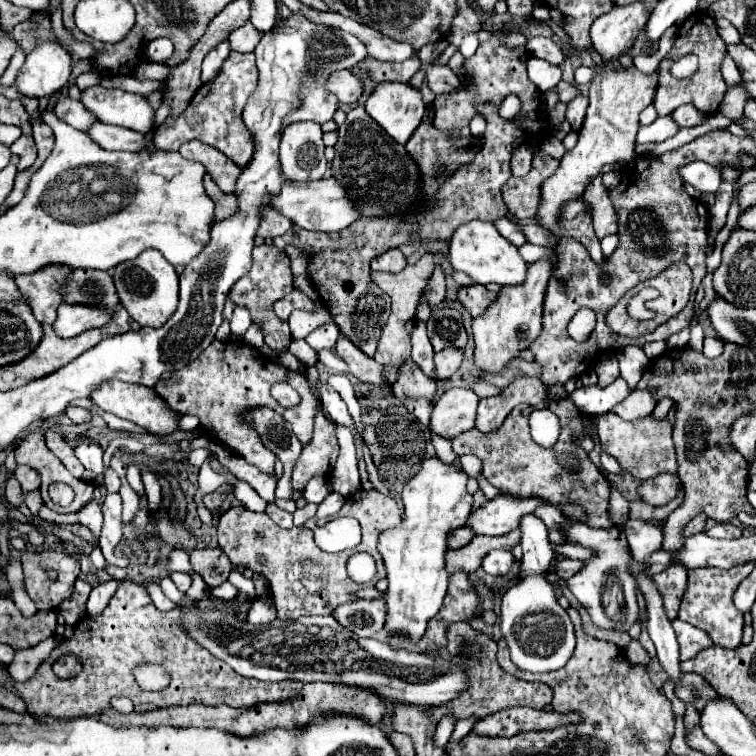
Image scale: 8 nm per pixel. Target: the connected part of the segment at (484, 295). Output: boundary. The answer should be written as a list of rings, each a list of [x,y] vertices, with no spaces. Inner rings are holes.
[[[472,285],[472,287],[460,289],[458,297],[460,297],[464,309],[470,311],[472,317],[478,317],[488,309],[488,305],[492,305],[492,301],[496,301],[498,293],[488,291],[484,285]]]

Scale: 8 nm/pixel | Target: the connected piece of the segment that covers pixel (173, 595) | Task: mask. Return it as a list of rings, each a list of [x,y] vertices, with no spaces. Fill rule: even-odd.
[[[164,577],[164,579],[160,581],[160,587],[162,587],[162,591],[164,591],[164,595],[166,595],[168,599],[172,599],[174,603],[178,603],[178,601],[180,601],[182,593],[176,589],[176,585],[172,583],[172,579],[170,579],[170,577]]]

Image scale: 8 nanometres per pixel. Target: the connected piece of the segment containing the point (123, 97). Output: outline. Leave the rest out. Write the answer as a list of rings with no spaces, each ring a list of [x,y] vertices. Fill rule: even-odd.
[[[96,85],[80,93],[80,101],[104,123],[120,125],[138,133],[150,133],[156,127],[154,109],[146,97]]]

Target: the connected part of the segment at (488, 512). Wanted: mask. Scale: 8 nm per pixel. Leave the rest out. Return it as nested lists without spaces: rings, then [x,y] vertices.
[[[498,495],[496,499],[486,501],[486,505],[480,509],[472,511],[468,527],[474,529],[476,535],[506,535],[520,525],[520,517],[532,513],[538,505],[542,505],[540,499],[516,499],[510,495]]]

